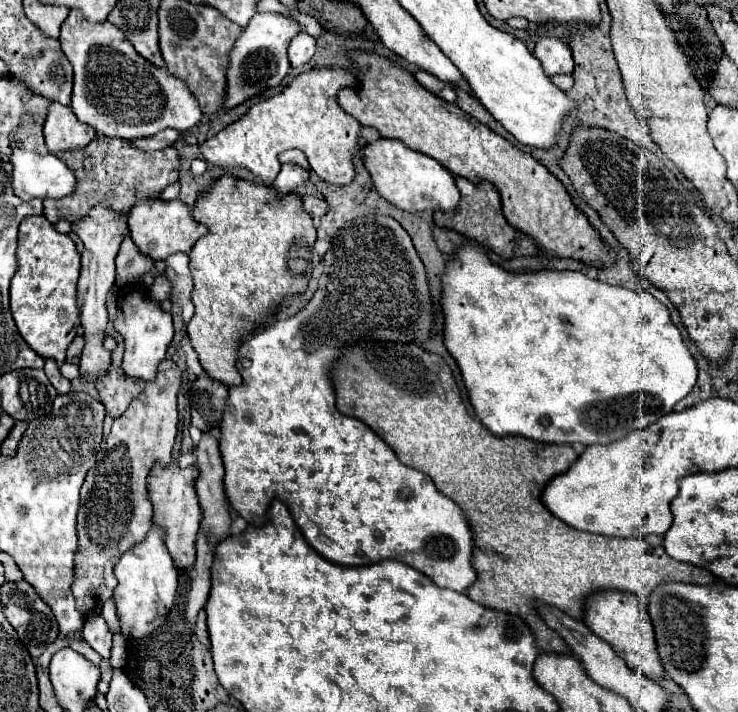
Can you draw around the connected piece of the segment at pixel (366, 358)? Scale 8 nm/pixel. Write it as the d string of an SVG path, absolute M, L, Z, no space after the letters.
M364 342L346 348L336 362L338 364L334 364L334 370L330 372L336 392L336 408L344 416L358 418L368 424L396 452L402 464L428 474L436 488L454 500L464 512L474 538L472 566L476 570L476 582L466 590L466 596L486 608L520 616L530 626L542 652L570 654L570 648L536 614L532 606L534 598L580 620L584 600L594 590L630 590L636 596L648 598L648 592L652 592L652 588L660 582L714 582L714 576L706 572L706 568L678 562L670 558L662 546L652 546L644 538L606 538L600 534L580 532L552 516L542 504L540 494L546 482L550 482L556 474L566 472L578 458L572 446L544 444L524 436L494 436L478 418L466 412L452 372L438 354L426 352L416 344Z

